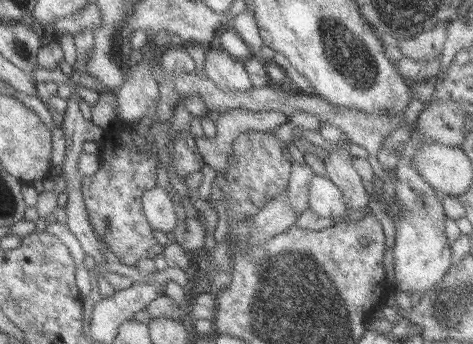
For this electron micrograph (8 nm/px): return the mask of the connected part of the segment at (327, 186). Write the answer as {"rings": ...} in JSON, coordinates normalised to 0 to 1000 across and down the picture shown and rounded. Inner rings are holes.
{"rings":[[[660,509],[651,526],[651,599],[677,634],[727,628],[732,599],[723,581],[723,558],[687,512]]]}

